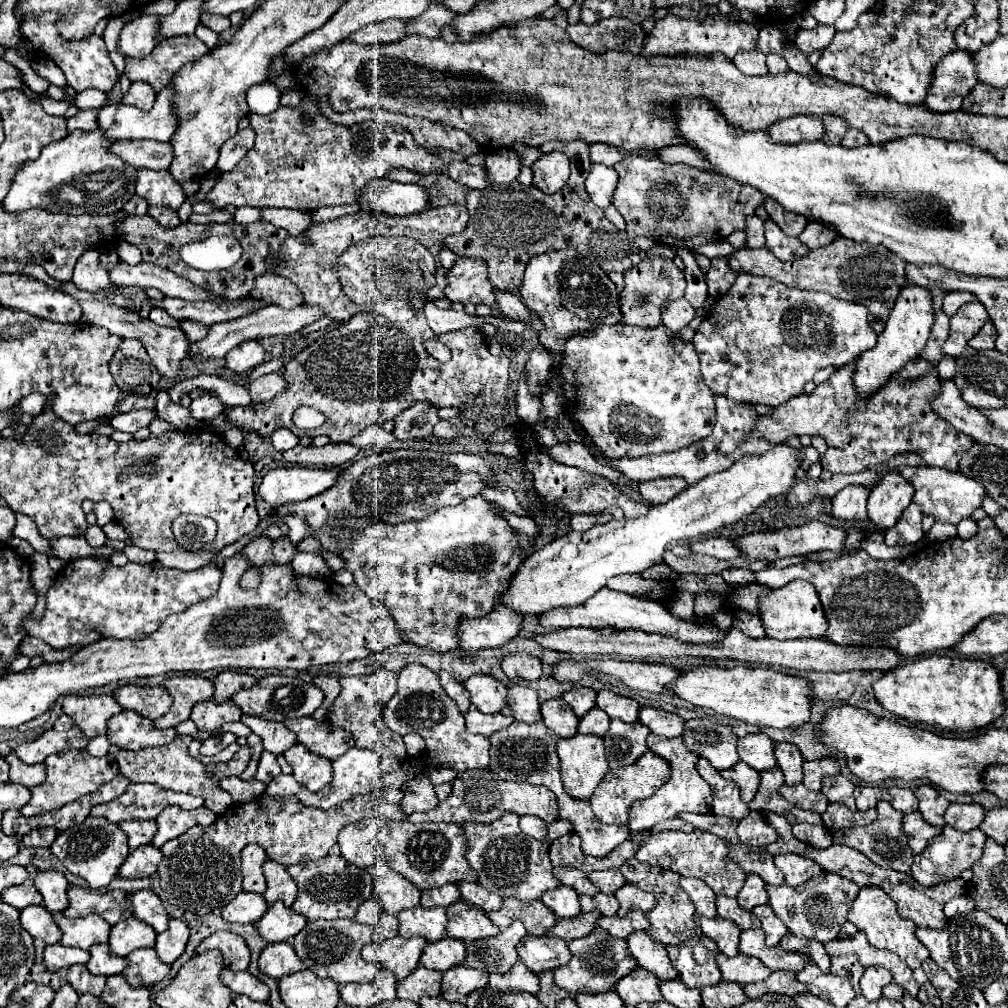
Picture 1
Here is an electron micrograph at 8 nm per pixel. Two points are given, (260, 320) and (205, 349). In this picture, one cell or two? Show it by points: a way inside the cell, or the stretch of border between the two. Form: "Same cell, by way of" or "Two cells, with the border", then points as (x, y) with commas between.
Same cell, by way of (223, 329)

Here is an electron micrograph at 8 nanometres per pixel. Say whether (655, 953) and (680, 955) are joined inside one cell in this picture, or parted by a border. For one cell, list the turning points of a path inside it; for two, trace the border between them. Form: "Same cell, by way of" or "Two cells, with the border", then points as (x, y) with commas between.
Two cells, with the border (665, 945), (671, 963), (674, 965), (674, 968), (676, 968), (676, 970), (679, 972), (679, 977)

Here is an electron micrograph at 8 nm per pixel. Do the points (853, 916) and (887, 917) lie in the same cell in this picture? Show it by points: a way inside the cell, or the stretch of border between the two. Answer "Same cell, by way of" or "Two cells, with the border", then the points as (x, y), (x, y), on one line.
Same cell, by way of (872, 912)

